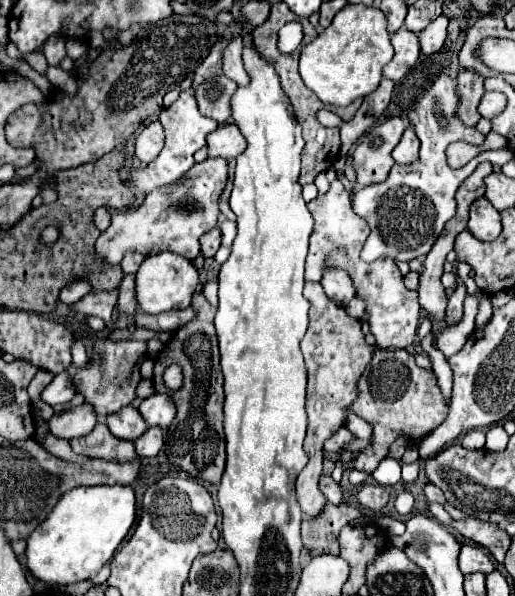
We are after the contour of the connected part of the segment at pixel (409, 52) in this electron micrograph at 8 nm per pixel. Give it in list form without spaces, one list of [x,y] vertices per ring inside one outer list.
[[[401,27],[391,35],[391,43],[395,47],[395,57],[383,67],[383,75],[393,81],[401,81],[419,59],[419,41],[413,31]]]

